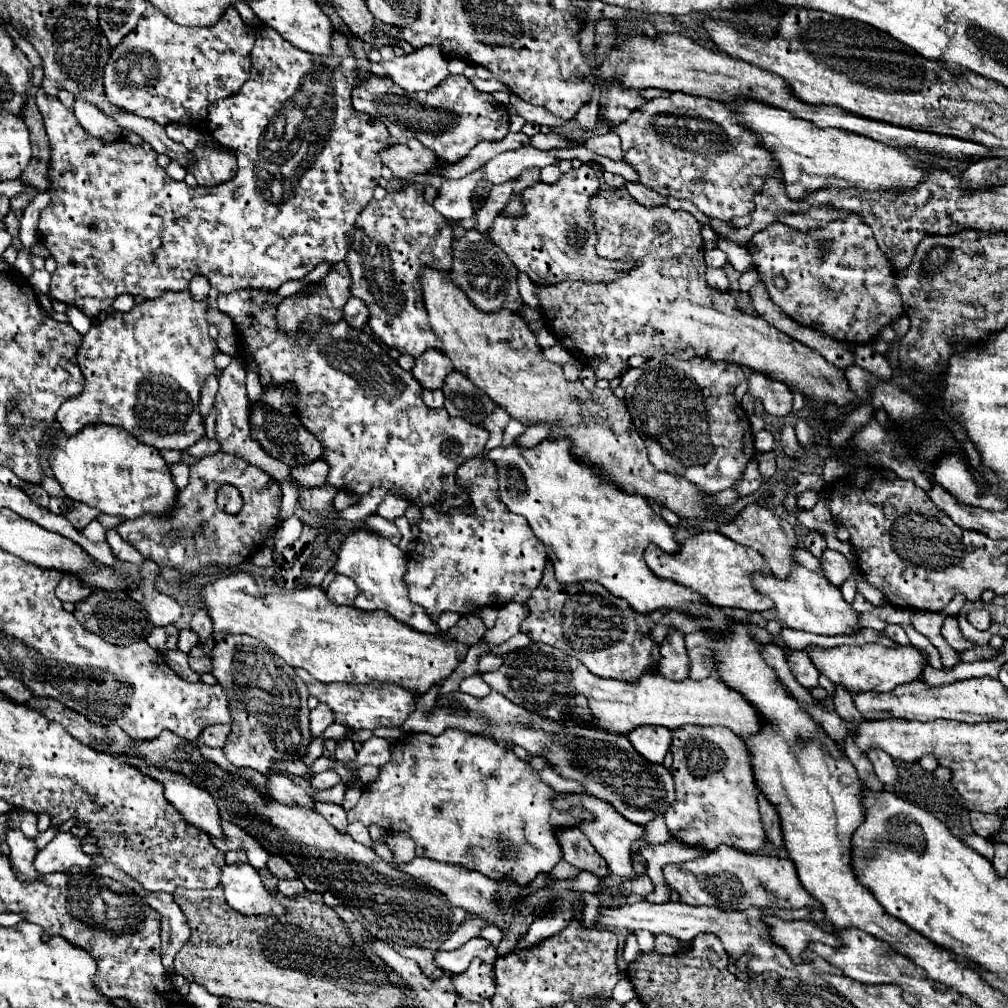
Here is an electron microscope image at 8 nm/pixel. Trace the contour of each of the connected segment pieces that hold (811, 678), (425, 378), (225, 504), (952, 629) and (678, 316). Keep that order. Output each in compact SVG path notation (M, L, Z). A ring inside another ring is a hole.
M788 651L786 661L790 665L790 671L794 673L796 681L802 687L816 687L818 685L818 669L814 667L810 655L806 651Z
M428 349L416 359L416 365L412 369L412 375L420 381L426 389L440 389L444 385L444 379L454 371L452 363L448 361L446 353L438 349Z
M220 485L216 503L222 511L236 515L242 509L242 495L238 493L238 489L234 489L234 485Z
M946 617L944 625L942 625L942 635L944 635L944 639L950 643L950 647L954 647L956 651L968 651L968 649L974 647L974 643L968 641L968 639L962 635L956 617Z
M600 189L590 199L594 229L598 235L596 253L604 259L634 259L638 265L630 271L618 273L616 281L608 285L588 285L582 281L562 281L554 285L534 285L540 301L540 313L544 317L546 327L558 339L562 347L566 347L574 357L578 357L584 365L592 367L596 373L596 381L606 379L612 381L624 373L628 367L628 359L632 355L650 357L654 353L672 353L680 359L690 357L708 357L712 361L732 361L738 365L746 365L748 369L762 371L774 379L784 381L786 385L798 387L804 395L814 397L822 405L850 405L854 393L848 389L844 381L844 371L830 365L816 349L788 337L766 319L742 313L736 305L736 299L730 293L718 293L708 287L704 279L706 263L704 263L704 239L700 235L702 225L688 211L674 211L668 205L660 207L644 207L632 197L620 197L622 189ZM656 221L664 221L668 229L658 233L654 229Z

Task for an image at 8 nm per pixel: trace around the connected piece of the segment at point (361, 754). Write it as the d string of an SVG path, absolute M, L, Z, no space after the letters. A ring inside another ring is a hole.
M372 737L368 739L362 749L358 751L358 757L356 757L356 767L362 767L362 765L376 765L376 767L382 767L390 761L392 753L390 753L390 743L386 739L380 739L380 737Z

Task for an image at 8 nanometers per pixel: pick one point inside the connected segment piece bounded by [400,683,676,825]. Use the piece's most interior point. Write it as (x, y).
(605, 764)

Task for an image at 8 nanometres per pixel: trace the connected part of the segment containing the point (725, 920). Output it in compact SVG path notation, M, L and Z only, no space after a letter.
M640 901L640 903L634 903L634 905L626 903L626 905L620 905L620 907L614 907L614 909L600 909L598 923L602 927L626 927L628 931L646 929L646 931L650 931L654 935L666 933L666 935L676 937L680 941L692 941L692 937L696 937L698 933L714 933L722 941L726 953L732 955L734 959L742 957L746 951L752 953L752 959L748 961L748 971L750 973L768 973L768 971L774 971L774 973L778 973L782 977L800 979L806 985L814 985L816 979L820 979L820 973L824 973L824 971L830 971L830 973L836 973L836 975L842 973L840 969L824 963L812 951L804 951L808 955L806 957L808 961L794 963L790 959L790 955L780 945L776 945L770 939L770 927L764 923L764 915L777 915L787 921L801 920L809 918L810 910L808 908L783 910L748 907L746 911L722 911L722 909L716 909L716 907L692 907L692 905L674 903L674 901L668 901L668 903L662 903L662 905L652 905L648 901Z

